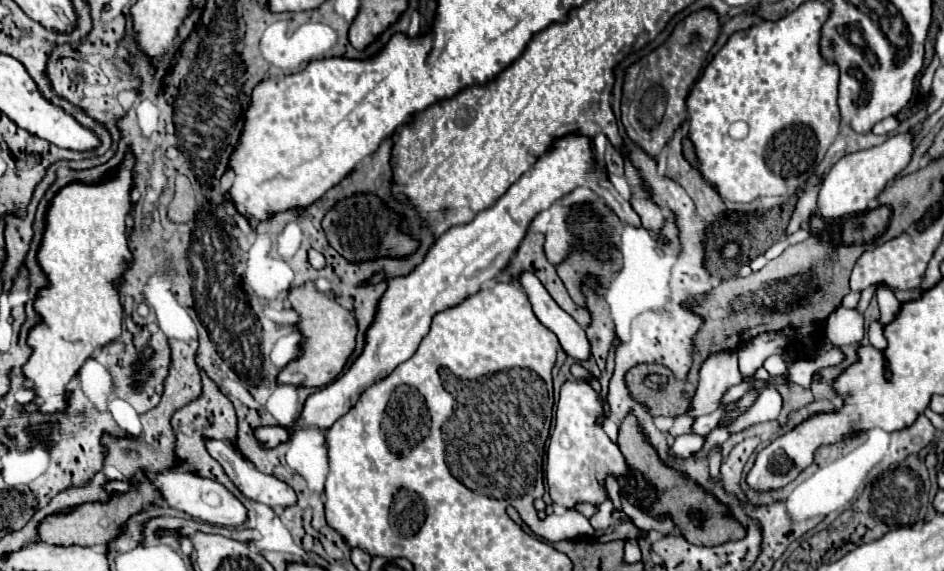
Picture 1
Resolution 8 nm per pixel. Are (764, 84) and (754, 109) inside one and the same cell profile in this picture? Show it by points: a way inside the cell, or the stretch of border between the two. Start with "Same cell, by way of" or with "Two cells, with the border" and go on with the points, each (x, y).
Same cell, by way of (757, 96)

